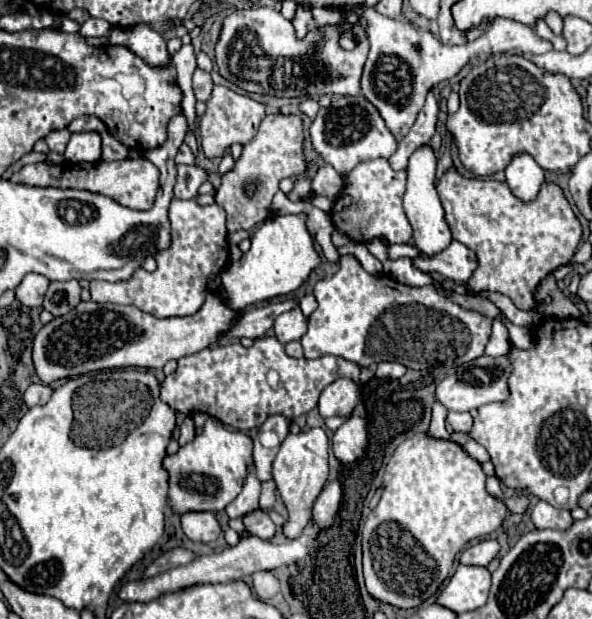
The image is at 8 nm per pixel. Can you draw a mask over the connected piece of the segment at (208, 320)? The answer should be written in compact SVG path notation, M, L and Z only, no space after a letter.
M212 292L206 296L206 302L194 316L182 318L156 318L138 310L136 306L120 306L120 304L96 304L96 302L80 302L68 314L54 318L34 336L34 370L44 384L52 384L60 378L72 378L96 370L112 370L112 368L162 368L168 360L178 360L182 356L190 356L200 352L202 348L214 344L236 320L236 312L232 312L220 298Z

